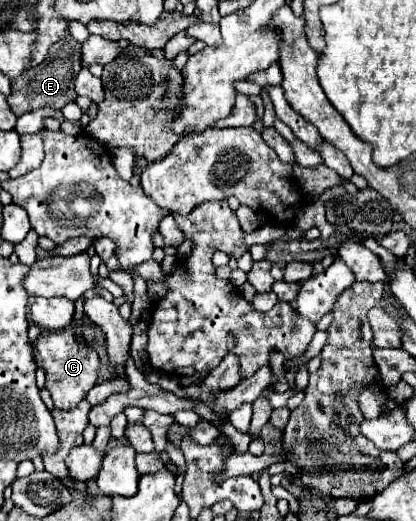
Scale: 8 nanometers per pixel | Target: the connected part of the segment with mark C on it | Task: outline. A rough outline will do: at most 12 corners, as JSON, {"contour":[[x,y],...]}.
{"contour":[[71,329],[41,333],[35,361],[59,409],[97,383],[99,355]]}

